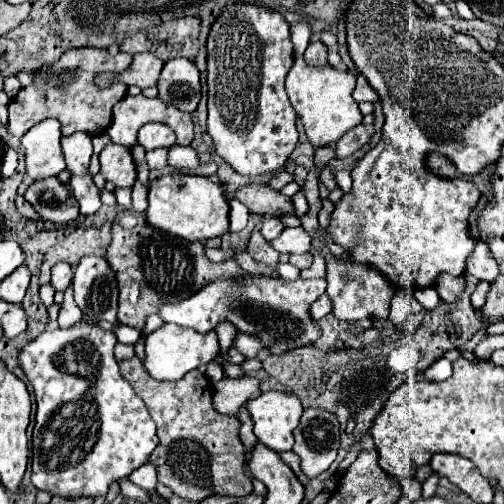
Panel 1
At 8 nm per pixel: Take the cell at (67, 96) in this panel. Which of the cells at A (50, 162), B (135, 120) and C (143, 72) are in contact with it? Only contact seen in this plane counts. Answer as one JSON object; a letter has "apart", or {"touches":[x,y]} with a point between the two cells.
{"A":{"touches":[45,119]},"B":{"touches":[112,112]},"C":{"touches":[128,66]}}

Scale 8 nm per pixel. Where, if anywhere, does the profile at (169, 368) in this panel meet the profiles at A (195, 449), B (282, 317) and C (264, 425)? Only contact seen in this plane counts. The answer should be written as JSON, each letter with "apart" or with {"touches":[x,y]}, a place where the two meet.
{"A":{"touches":[168,379]},"B":{"touches":[188,327]},"C":"apart"}

